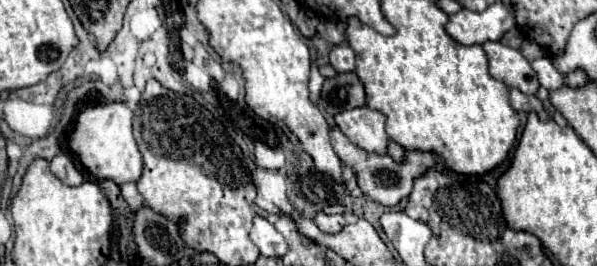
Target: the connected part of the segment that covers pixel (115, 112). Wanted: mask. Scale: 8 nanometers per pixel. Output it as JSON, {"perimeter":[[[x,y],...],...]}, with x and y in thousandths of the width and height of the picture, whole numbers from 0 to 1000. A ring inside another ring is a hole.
{"perimeter":[[[203,380],[136,395],[129,410],[126,485],[119,500],[116,553],[126,583],[132,583],[132,605],[142,620],[142,635],[152,650],[156,673],[173,680],[183,665],[196,695],[233,673],[240,635],[240,598],[223,523],[219,455],[223,455],[223,417]]]}

